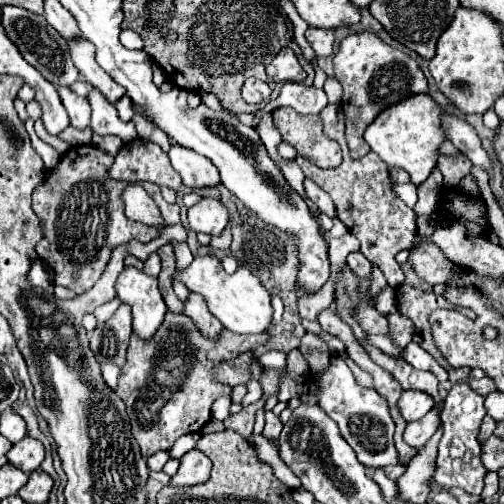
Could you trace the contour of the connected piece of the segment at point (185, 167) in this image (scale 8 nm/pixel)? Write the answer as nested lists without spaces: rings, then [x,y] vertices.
[[[172,143],[168,151],[172,167],[178,171],[186,187],[204,187],[204,185],[218,185],[220,175],[216,165],[192,149],[186,149],[178,143]]]

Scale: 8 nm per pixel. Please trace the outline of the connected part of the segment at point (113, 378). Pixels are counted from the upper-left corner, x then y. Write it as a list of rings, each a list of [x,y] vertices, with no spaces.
[[[104,363],[104,365],[102,365],[102,375],[104,375],[104,381],[106,381],[112,389],[116,389],[116,381],[118,381],[118,375],[120,375],[120,367],[110,365],[110,363]]]

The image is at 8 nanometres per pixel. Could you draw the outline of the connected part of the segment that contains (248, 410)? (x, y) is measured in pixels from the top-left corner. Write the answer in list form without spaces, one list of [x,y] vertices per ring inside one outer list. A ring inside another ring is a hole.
[[[264,399],[248,405],[248,407],[244,407],[244,409],[242,409],[240,413],[236,413],[236,415],[230,415],[230,417],[224,421],[226,429],[232,429],[232,431],[236,431],[236,433],[240,433],[242,437],[248,439],[248,437],[252,435],[254,415],[256,415],[258,409],[262,409],[262,405],[264,405]]]

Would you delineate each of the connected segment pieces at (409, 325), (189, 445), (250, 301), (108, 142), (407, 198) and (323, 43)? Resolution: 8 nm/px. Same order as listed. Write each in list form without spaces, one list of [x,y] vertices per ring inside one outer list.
[[[394,311],[388,315],[388,323],[390,323],[390,339],[406,347],[412,341],[412,333],[414,333],[412,319],[404,317],[400,311]]]
[[[194,433],[194,435],[184,435],[184,437],[180,437],[178,441],[176,441],[176,445],[170,449],[170,453],[174,455],[174,457],[182,457],[184,453],[188,453],[190,449],[194,449],[194,445],[196,445],[196,441],[198,441],[198,433]]]
[[[204,255],[204,257],[194,257],[194,261],[178,277],[182,283],[186,283],[190,291],[196,291],[206,297],[210,313],[232,333],[250,335],[250,333],[264,333],[270,329],[272,313],[274,313],[270,303],[270,293],[258,281],[258,277],[250,273],[250,269],[240,267],[234,275],[228,275],[222,269],[220,259],[212,255]]]
[[[94,135],[92,137],[92,145],[96,145],[96,147],[100,147],[102,151],[106,151],[106,153],[110,153],[110,155],[116,155],[118,153],[118,149],[122,149],[122,145],[124,145],[124,141],[120,139],[120,137],[114,137],[114,135]]]
[[[412,183],[394,185],[394,191],[396,191],[396,195],[398,195],[408,207],[414,207],[414,205],[416,205],[416,185],[412,185]]]
[[[308,27],[306,39],[316,51],[318,59],[330,57],[334,53],[334,43],[336,43],[336,31],[332,29],[318,29],[318,27]]]

